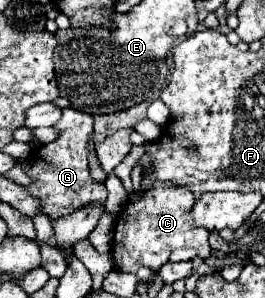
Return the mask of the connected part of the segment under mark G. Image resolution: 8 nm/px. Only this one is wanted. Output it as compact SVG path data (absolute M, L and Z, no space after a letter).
M66 108L56 126L60 128L58 140L38 148L32 154L32 178L36 182L28 188L28 192L42 202L44 214L48 214L52 218L60 218L64 214L70 214L90 202L104 202L106 200L104 184L96 184L88 172L92 114L78 112L74 108Z

